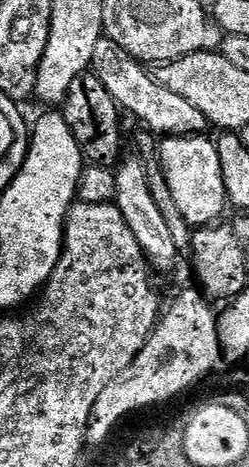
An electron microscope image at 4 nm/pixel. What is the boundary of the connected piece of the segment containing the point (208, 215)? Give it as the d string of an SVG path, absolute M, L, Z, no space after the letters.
M203 134L174 135L164 137L160 142L160 167L164 170L163 186L170 189L178 213L195 229L212 225L229 206L226 187L223 184L222 164L219 161L218 147L211 139L203 139Z

